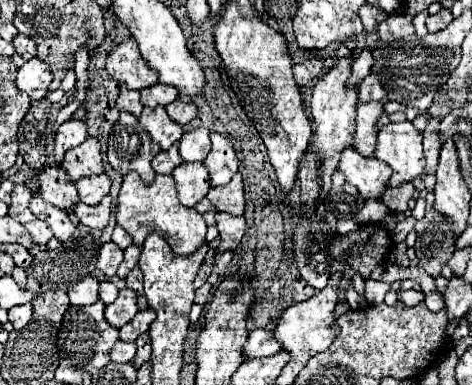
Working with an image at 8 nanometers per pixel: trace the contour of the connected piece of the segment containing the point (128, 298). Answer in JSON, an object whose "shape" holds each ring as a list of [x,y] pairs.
{"shape":[[[126,288],[126,290],[120,290],[116,302],[106,306],[106,320],[108,320],[108,324],[122,328],[126,322],[130,322],[134,318],[136,312],[138,312],[136,294],[134,294],[134,290]]]}

